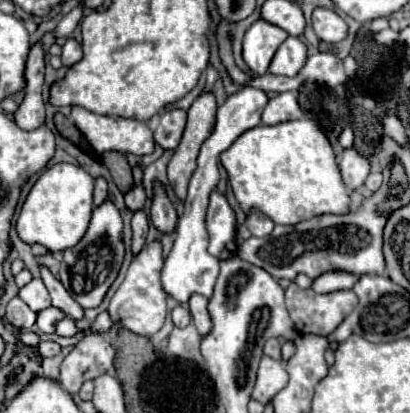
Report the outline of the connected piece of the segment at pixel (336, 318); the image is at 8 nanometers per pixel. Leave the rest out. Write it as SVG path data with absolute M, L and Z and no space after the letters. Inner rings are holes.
M295 283L285 289L285 305L299 333L329 337L357 303L359 301L353 291L319 295L311 289L301 289Z

